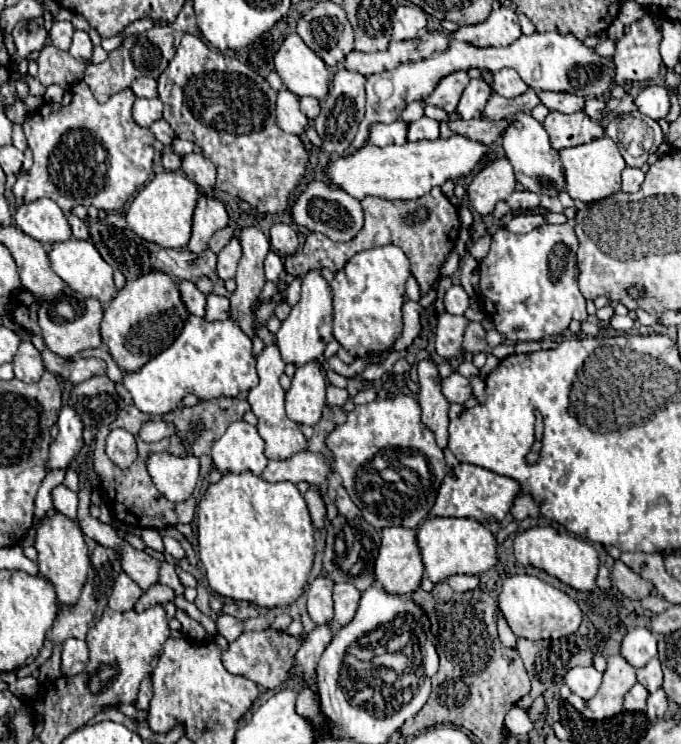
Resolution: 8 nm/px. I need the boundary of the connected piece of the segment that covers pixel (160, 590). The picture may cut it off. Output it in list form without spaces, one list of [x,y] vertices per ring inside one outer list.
[[[156,583],[156,585],[152,585],[150,589],[146,589],[144,591],[144,595],[138,599],[138,603],[136,603],[136,611],[138,613],[142,613],[144,609],[148,609],[148,607],[152,607],[152,605],[156,605],[156,603],[168,603],[168,601],[172,601],[174,599],[174,591],[170,589],[170,587],[166,587],[166,585],[160,585],[160,583]]]

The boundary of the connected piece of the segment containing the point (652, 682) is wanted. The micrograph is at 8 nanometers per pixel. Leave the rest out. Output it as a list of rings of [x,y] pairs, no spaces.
[[[654,657],[646,667],[636,669],[636,677],[638,681],[652,693],[656,689],[662,687],[662,669],[660,669],[660,661],[658,657]]]

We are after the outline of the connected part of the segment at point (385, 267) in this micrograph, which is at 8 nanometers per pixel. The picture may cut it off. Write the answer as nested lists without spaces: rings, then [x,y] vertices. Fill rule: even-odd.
[[[382,245],[356,253],[332,283],[334,321],[332,333],[336,341],[354,357],[366,357],[368,351],[386,351],[394,345],[402,331],[400,307],[406,299],[404,281],[410,275],[410,263],[404,251],[396,245]]]

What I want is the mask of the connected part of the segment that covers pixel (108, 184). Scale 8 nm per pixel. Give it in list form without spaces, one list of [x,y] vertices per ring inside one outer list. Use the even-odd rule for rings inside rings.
[[[80,81],[64,93],[62,103],[44,103],[38,107],[24,121],[24,133],[28,147],[34,153],[34,163],[30,171],[18,175],[14,195],[24,201],[48,197],[62,211],[70,211],[76,205],[94,205],[104,211],[122,209],[124,203],[146,183],[152,173],[154,157],[154,135],[148,129],[134,125],[134,99],[132,89],[124,89],[100,105],[88,85]],[[60,151],[64,153],[64,171],[48,169]]]

